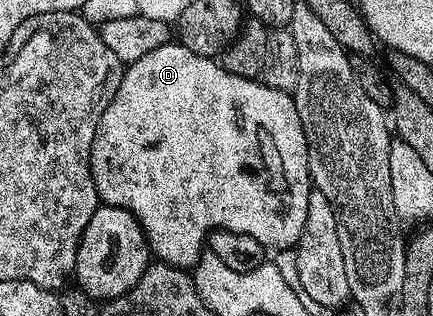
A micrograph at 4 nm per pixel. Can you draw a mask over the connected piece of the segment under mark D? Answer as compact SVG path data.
M169 41L158 45L146 57L138 57L138 61L127 64L124 76L110 101L106 105L106 113L102 113L102 121L98 121L98 129L94 133L94 145L90 149L90 169L94 177L96 192L101 204L105 207L126 209L140 222L144 236L148 242L148 250L161 263L172 267L191 269L200 260L206 247L206 240L213 231L233 231L246 233L246 237L254 237L266 249L272 247L276 251L295 248L302 237L302 229L306 225L306 205L308 192L312 187L312 176L308 173L308 146L306 133L302 129L302 117L298 117L296 100L287 91L270 88L260 79L234 77L215 58L198 53L190 53L178 41Z

